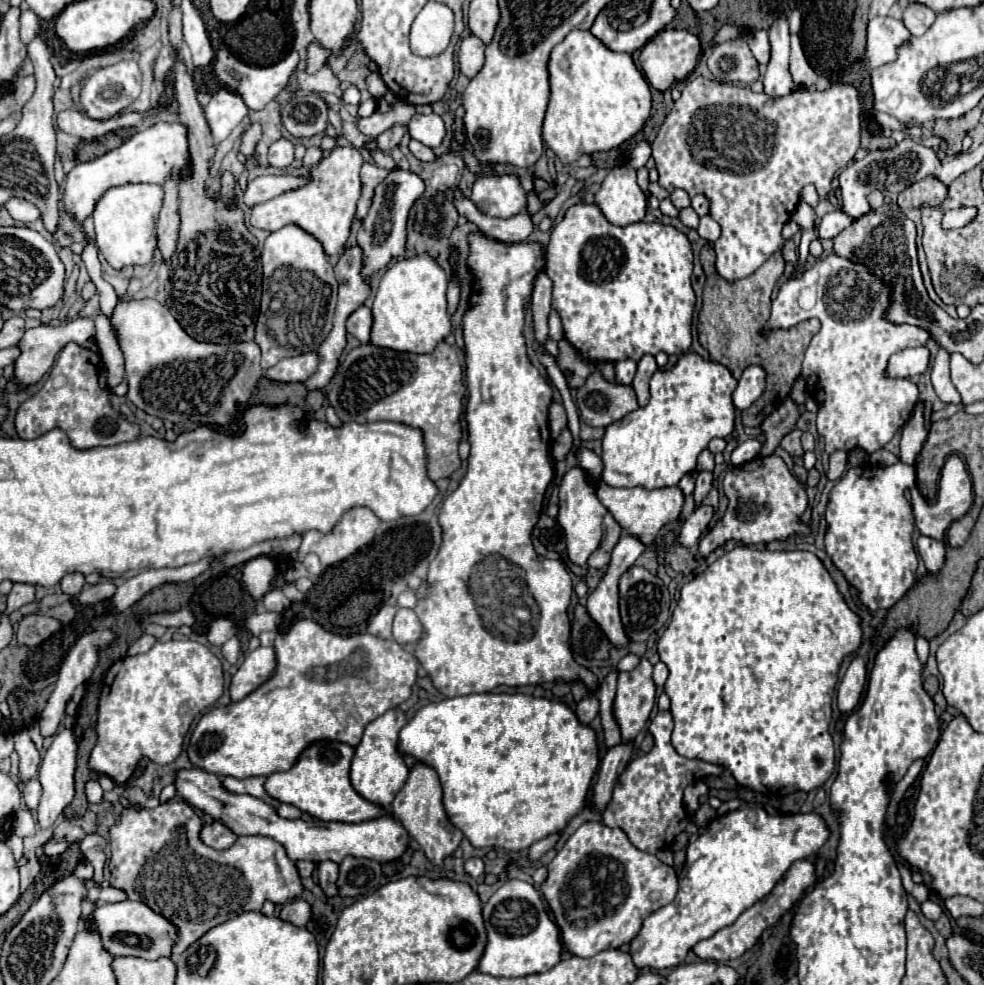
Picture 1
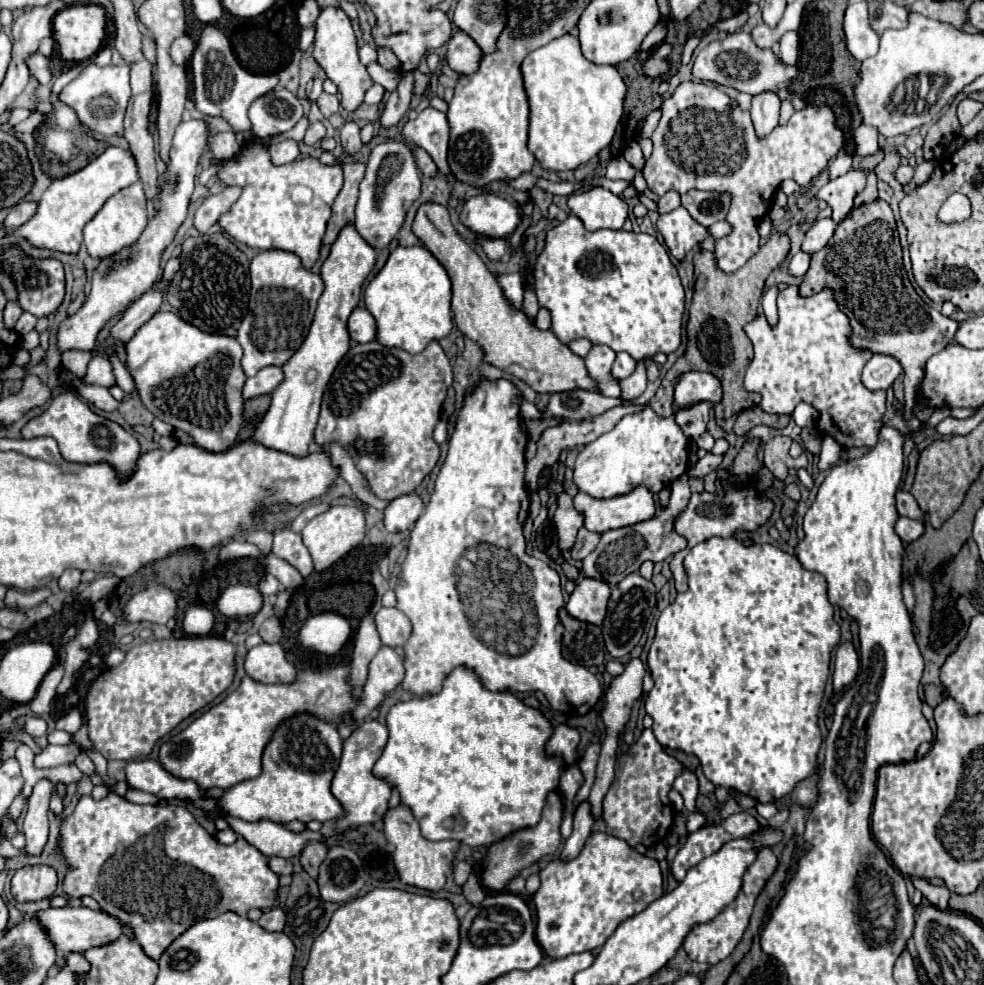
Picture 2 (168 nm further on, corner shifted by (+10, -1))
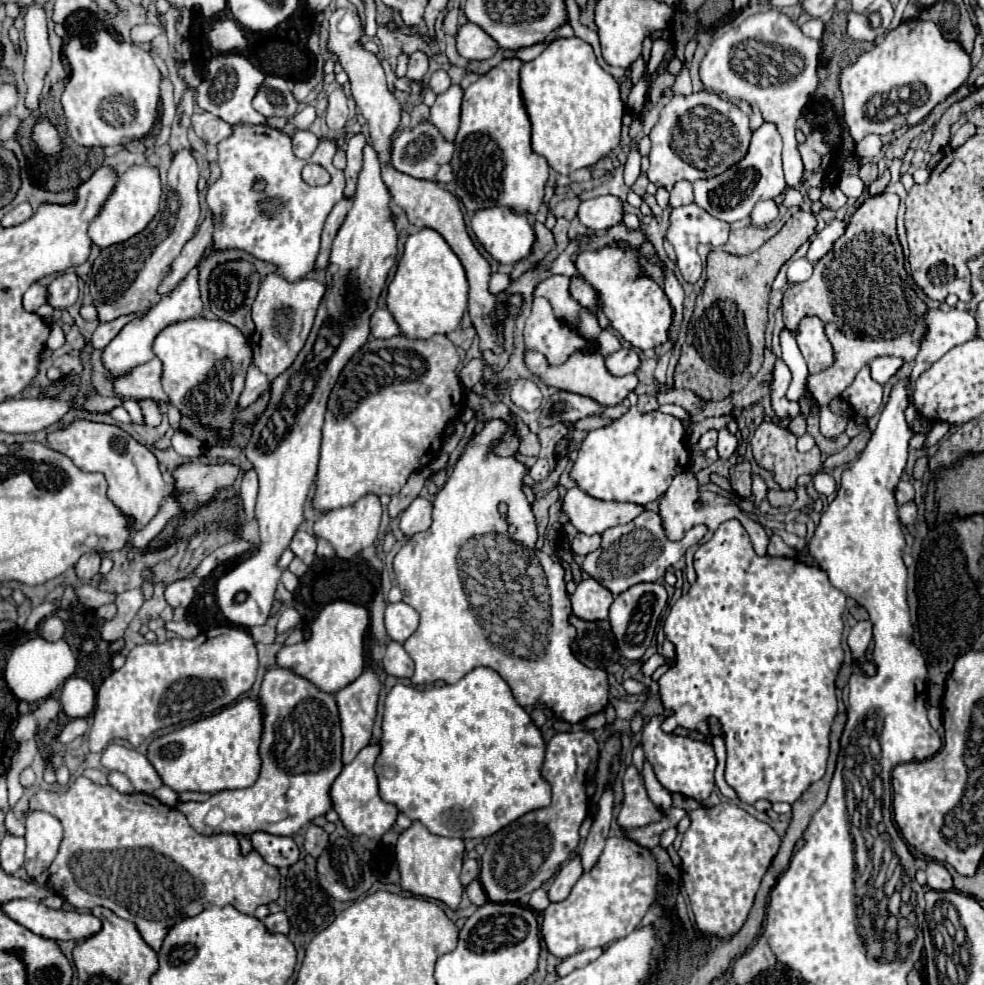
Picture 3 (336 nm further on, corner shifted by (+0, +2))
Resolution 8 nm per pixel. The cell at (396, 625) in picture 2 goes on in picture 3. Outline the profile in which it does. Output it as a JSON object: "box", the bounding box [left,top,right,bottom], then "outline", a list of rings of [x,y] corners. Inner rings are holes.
{"box":[384,602,420,644],"outline":[[[404,602],[386,606],[386,612],[384,612],[386,632],[392,640],[396,640],[400,644],[406,642],[406,638],[410,638],[416,632],[418,620],[420,620],[418,612]]]}

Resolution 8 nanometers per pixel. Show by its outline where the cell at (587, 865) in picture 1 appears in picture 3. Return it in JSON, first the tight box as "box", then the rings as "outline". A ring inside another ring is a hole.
{"box":[542,836,658,960],"outline":[[[616,836],[616,838],[608,838],[606,846],[598,858],[598,862],[594,864],[592,870],[584,872],[578,882],[574,884],[570,896],[562,902],[552,902],[546,910],[544,910],[544,920],[542,920],[542,938],[544,944],[548,946],[548,950],[564,960],[580,950],[586,948],[596,948],[596,946],[608,946],[614,940],[620,940],[624,936],[628,936],[644,918],[644,914],[648,912],[650,904],[656,900],[658,894],[658,862],[652,856],[652,852],[640,844],[636,844],[634,840],[626,838],[626,836]]]}

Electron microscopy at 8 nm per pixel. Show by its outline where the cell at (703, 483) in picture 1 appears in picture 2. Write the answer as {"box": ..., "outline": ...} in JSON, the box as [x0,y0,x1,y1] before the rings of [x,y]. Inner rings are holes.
{"box":[688,451,724,477],"outline":[[[708,451],[708,453],[696,463],[696,467],[688,471],[688,475],[690,475],[690,477],[704,477],[704,475],[708,475],[710,471],[718,469],[718,465],[722,463],[722,457],[724,457],[724,455],[714,455],[714,453]]]}

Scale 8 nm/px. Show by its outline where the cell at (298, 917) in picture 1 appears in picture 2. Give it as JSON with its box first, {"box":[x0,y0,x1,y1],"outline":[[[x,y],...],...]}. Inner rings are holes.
{"box":[260,909,284,931],"outline":[[[272,909],[272,911],[266,911],[262,917],[260,917],[260,927],[266,929],[266,931],[282,931],[284,929],[284,911],[282,909]]]}

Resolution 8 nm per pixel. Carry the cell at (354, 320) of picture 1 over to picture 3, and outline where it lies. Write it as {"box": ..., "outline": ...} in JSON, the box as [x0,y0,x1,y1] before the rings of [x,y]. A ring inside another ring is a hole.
{"box":[370,308,400,338],"outline":[[[378,308],[370,316],[370,332],[374,338],[392,338],[400,334],[400,328],[386,308]]]}

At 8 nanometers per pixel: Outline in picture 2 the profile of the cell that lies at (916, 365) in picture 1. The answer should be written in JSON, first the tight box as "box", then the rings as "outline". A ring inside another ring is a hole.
{"box":[862,355,902,391],"outline":[[[872,355],[872,359],[866,363],[862,371],[862,383],[870,391],[878,389],[890,389],[892,383],[902,375],[902,365],[888,355]]]}

